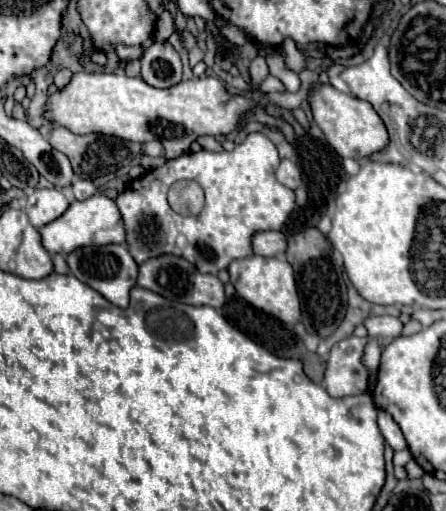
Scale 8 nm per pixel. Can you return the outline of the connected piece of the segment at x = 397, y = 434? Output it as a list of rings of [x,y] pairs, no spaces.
[[[378,411],[378,429],[384,437],[384,441],[394,449],[394,451],[400,451],[400,449],[406,449],[406,439],[400,431],[400,427],[394,423],[394,419],[386,413],[386,411]]]

